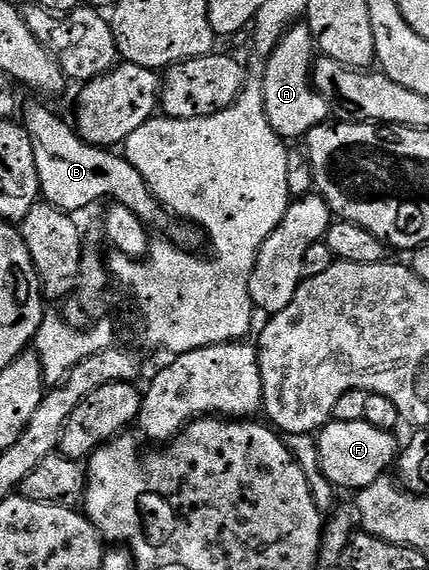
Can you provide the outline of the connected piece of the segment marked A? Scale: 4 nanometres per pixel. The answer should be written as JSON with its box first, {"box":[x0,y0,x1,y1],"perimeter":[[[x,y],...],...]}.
{"box":[260,23,331,139],"perimeter":[[[295,23],[291,25],[278,41],[274,52],[265,58],[266,70],[260,73],[262,79],[262,90],[264,91],[264,111],[268,115],[268,123],[272,123],[272,131],[276,131],[279,137],[291,139],[290,137],[305,138],[306,134],[312,132],[317,125],[325,125],[331,120],[330,102],[321,97],[314,87],[312,76],[312,58],[315,56],[316,46],[314,36],[310,33],[309,25]]]}

